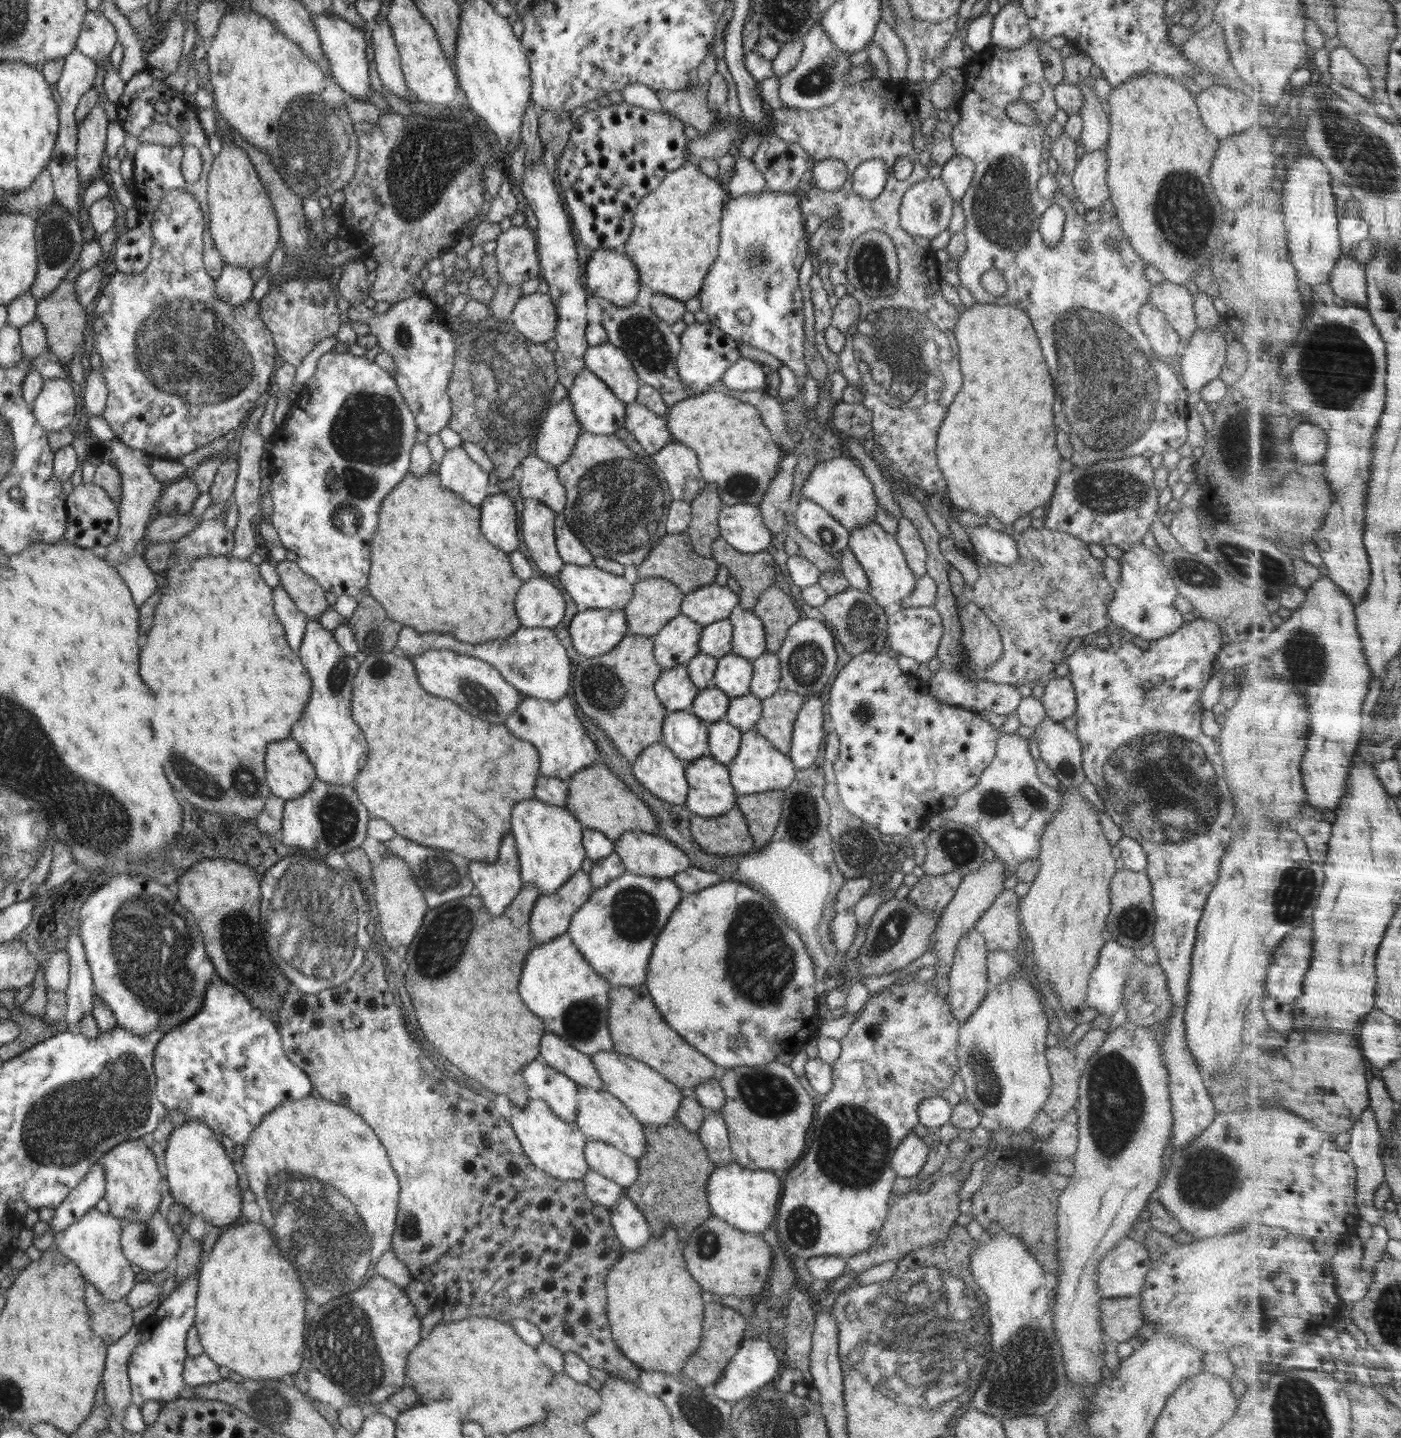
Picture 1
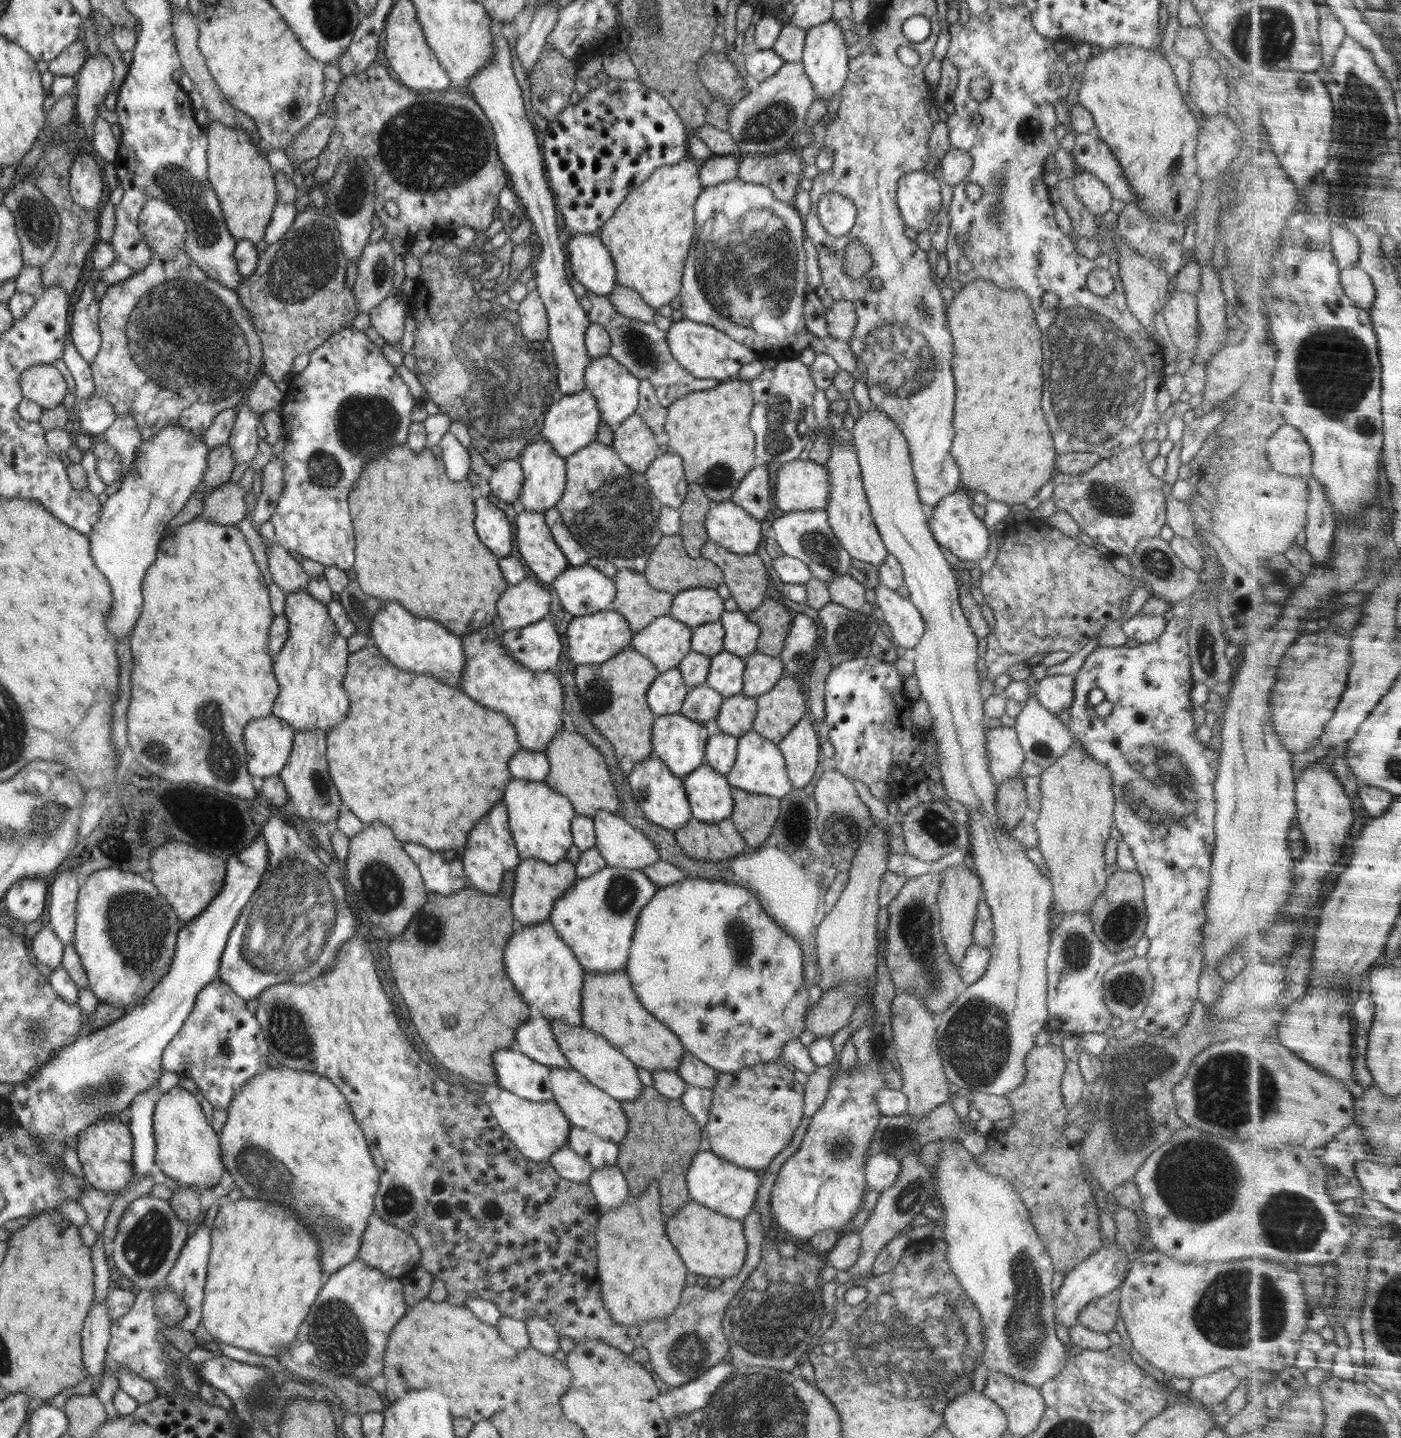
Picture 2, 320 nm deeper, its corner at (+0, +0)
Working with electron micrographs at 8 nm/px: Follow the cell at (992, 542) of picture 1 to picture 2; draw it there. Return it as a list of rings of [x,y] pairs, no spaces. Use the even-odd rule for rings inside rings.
[[[964,488],[948,493],[938,504],[929,511],[927,523],[932,537],[940,548],[948,549],[959,560],[978,562],[988,554],[990,546],[990,530],[983,520],[978,519],[971,509],[973,501],[965,493]]]

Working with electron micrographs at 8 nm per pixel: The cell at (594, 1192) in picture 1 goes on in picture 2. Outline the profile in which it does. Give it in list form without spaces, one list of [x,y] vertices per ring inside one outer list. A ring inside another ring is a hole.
[[[568,1145],[554,1152],[548,1161],[562,1178],[572,1182],[587,1183],[594,1169],[587,1160],[576,1155]]]

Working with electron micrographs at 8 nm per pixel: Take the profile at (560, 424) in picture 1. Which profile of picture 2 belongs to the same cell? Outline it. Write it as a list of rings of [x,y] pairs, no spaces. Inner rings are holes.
[[[538,437],[532,441],[519,456],[519,462],[524,471],[523,489],[520,491],[517,508],[543,514],[549,508],[555,507],[564,494],[566,486],[566,460],[552,448],[546,439]]]

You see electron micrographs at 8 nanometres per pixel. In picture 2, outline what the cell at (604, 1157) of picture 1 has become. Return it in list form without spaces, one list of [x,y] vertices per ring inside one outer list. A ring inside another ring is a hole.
[[[580,1127],[570,1129],[567,1145],[576,1155],[587,1160],[594,1169],[616,1166],[620,1154],[615,1142]]]

